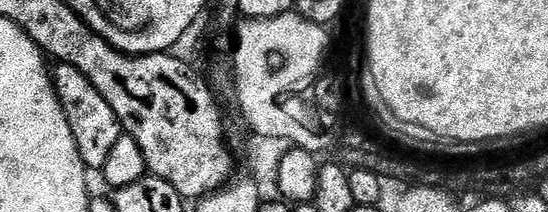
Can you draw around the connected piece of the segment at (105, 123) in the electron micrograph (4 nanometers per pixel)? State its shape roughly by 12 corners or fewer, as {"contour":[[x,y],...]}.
{"contour":[[75,66],[55,87],[86,169],[104,170],[123,129]]}

